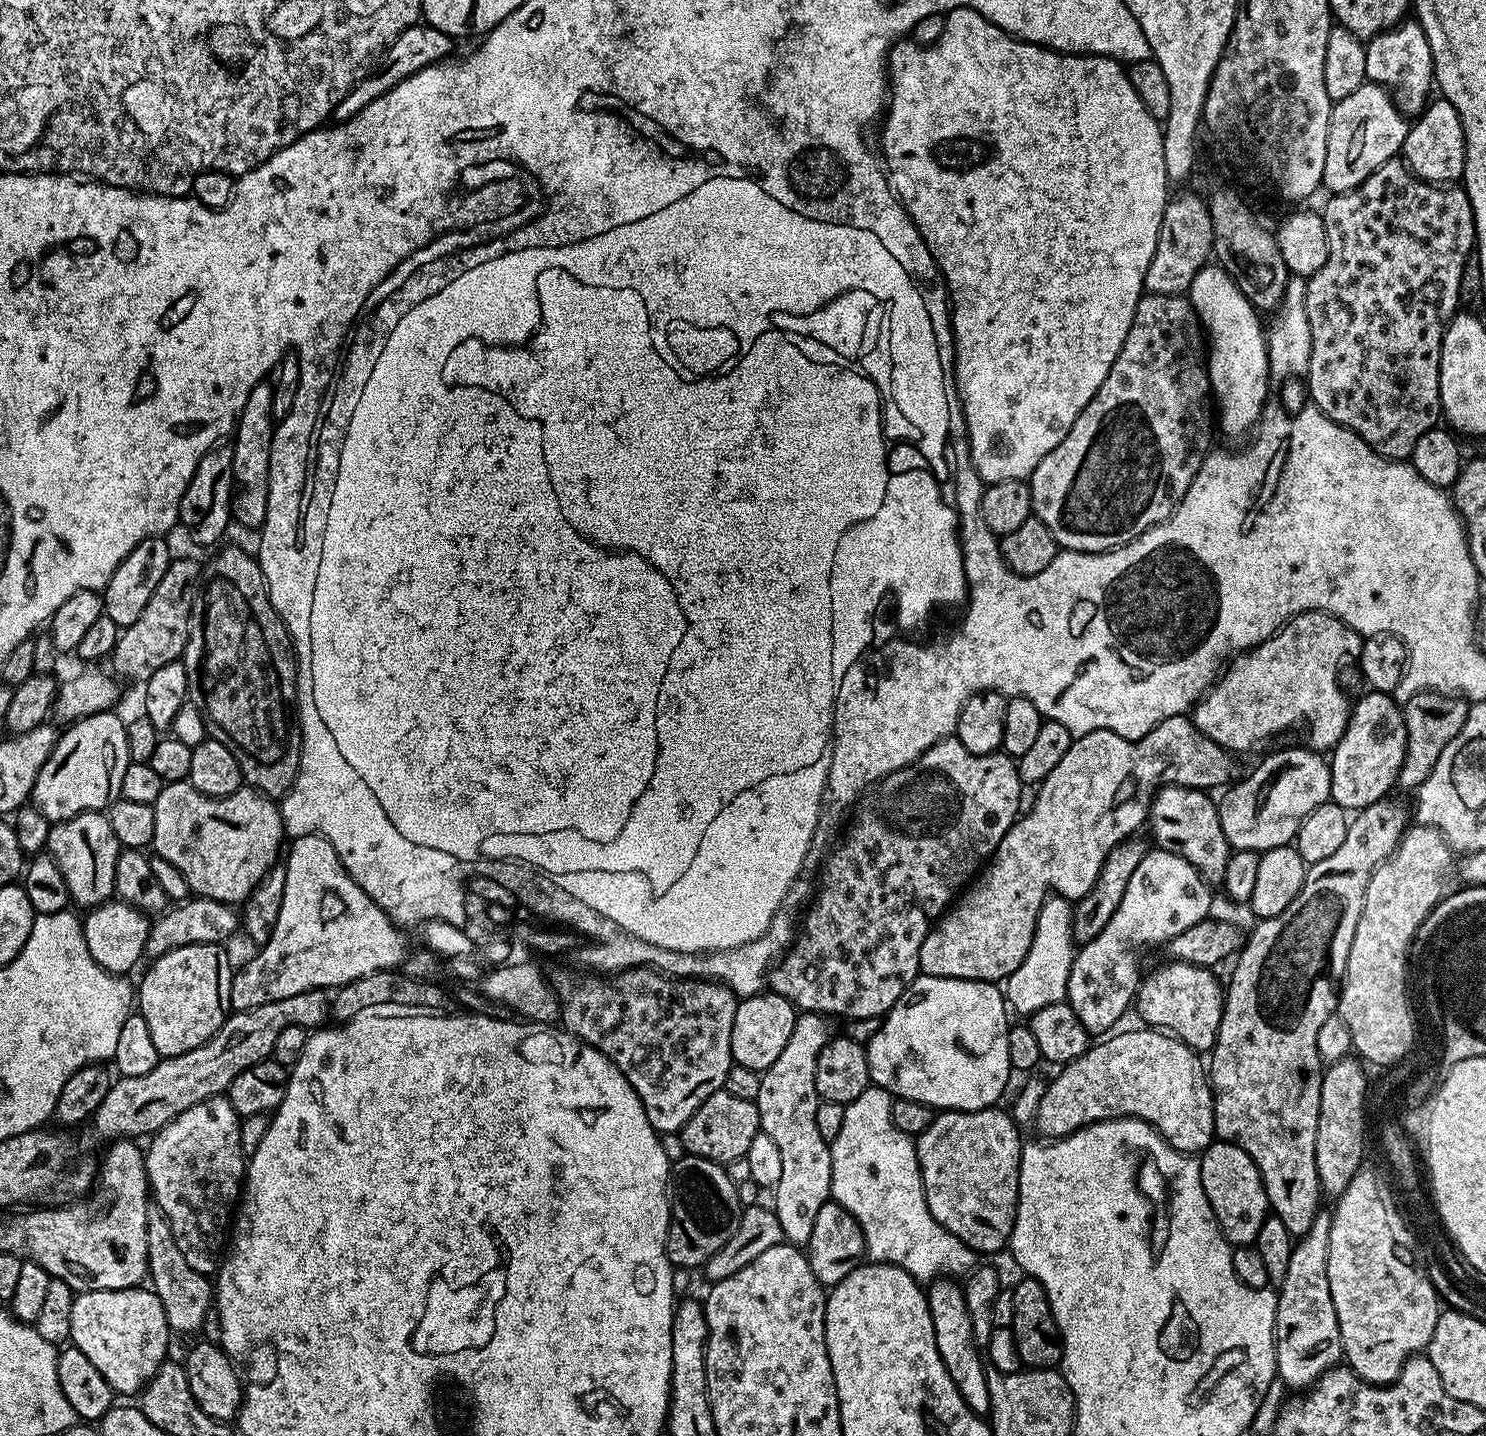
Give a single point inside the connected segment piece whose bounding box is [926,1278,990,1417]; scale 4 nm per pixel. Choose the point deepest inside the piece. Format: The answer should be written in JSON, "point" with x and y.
{"point":[956,1340]}

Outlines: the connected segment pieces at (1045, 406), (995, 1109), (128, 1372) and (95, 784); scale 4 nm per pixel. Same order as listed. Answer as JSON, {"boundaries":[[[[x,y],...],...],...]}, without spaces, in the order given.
{"boundaries":[[[[956,8],[953,12],[947,13],[947,21],[948,28],[945,33],[928,47],[905,38],[896,41],[892,45],[891,52],[888,53],[886,67],[890,81],[890,99],[886,105],[886,115],[882,120],[882,125],[884,124],[882,160],[900,203],[904,205],[904,209],[908,211],[908,217],[922,234],[930,254],[933,255],[933,262],[940,268],[947,284],[950,297],[950,332],[955,336],[956,392],[960,396],[960,409],[964,412],[972,464],[976,467],[981,481],[985,485],[990,485],[994,482],[1006,482],[1006,478],[1023,480],[1031,477],[1038,462],[1042,462],[1042,458],[1046,458],[1046,454],[1050,454],[1054,450],[1054,446],[1058,446],[1058,442],[1062,442],[1062,438],[1066,438],[1066,434],[1070,430],[1070,426],[1074,426],[1078,414],[1082,414],[1082,410],[1086,410],[1090,398],[1094,398],[1094,394],[1098,394],[1098,386],[1102,386],[1102,382],[1106,382],[1106,374],[1110,374],[1110,366],[1114,366],[1114,358],[1118,358],[1118,354],[1126,342],[1126,334],[1130,334],[1130,326],[1134,322],[1138,302],[1141,296],[1145,295],[1146,270],[1150,270],[1150,262],[1154,258],[1154,250],[1158,246],[1158,234],[1162,226],[1164,207],[1170,199],[1170,193],[1168,193],[1170,185],[1166,174],[1166,158],[1162,154],[1164,134],[1161,121],[1155,120],[1148,107],[1142,102],[1142,98],[1138,98],[1125,65],[1121,61],[1113,60],[1110,56],[1054,52],[1051,48],[1041,48],[1040,45],[1032,44],[1029,40],[1017,40],[1010,33],[1001,30],[996,21],[986,19],[974,8]]],[[[993,1106],[969,1112],[941,1111],[933,1115],[930,1126],[915,1137],[920,1177],[924,1179],[924,1197],[934,1219],[954,1238],[966,1242],[977,1254],[1000,1252],[1008,1248],[1018,1206],[1020,1185],[1021,1129],[1003,1107]]],[[[144,1286],[123,1288],[122,1290],[94,1290],[81,1292],[74,1298],[74,1311],[70,1313],[71,1343],[97,1368],[98,1374],[106,1378],[113,1393],[139,1393],[145,1384],[149,1384],[154,1374],[165,1363],[168,1352],[170,1329],[162,1302],[152,1290]]],[[[115,711],[99,712],[86,716],[82,720],[69,723],[65,732],[61,731],[56,738],[56,745],[46,758],[42,770],[38,770],[38,778],[32,787],[31,803],[39,808],[40,813],[49,822],[63,822],[83,812],[99,812],[107,809],[113,800],[120,796],[122,778],[126,774],[128,759],[128,743],[126,742],[126,724],[116,717]]]]}

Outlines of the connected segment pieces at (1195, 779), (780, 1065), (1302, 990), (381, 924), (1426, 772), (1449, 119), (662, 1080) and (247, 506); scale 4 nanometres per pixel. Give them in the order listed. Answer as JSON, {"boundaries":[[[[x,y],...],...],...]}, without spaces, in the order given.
{"boundaries":[[[[1187,715],[1158,722],[1158,726],[1154,726],[1154,730],[1141,740],[1127,740],[1110,730],[1094,730],[1085,736],[1075,737],[1070,750],[1066,750],[1066,755],[1058,761],[1058,766],[1054,766],[1054,770],[1050,770],[1035,789],[1036,801],[1032,809],[1029,812],[1027,809],[1017,819],[1002,842],[998,842],[996,851],[983,865],[979,875],[928,929],[920,951],[921,973],[959,980],[1007,981],[1008,976],[1022,966],[1030,950],[1040,907],[1049,893],[1062,896],[1068,902],[1080,900],[1094,886],[1108,851],[1139,833],[1136,831],[1140,827],[1145,827],[1152,797],[1161,786],[1176,784],[1180,788],[1223,789],[1241,779],[1242,771],[1236,760],[1239,759],[1228,749],[1206,738],[1206,734],[1202,734]]],[[[800,1012],[794,1022],[794,1031],[790,1033],[790,1042],[786,1042],[782,1054],[778,1054],[774,1066],[760,1073],[758,1098],[755,1101],[760,1115],[760,1130],[774,1141],[782,1157],[782,1178],[778,1178],[774,1189],[774,1211],[778,1222],[782,1222],[784,1240],[797,1246],[808,1245],[810,1233],[814,1231],[814,1218],[818,1218],[818,1210],[822,1210],[822,1206],[829,1203],[832,1195],[832,1149],[822,1135],[818,1134],[816,1115],[821,1102],[816,1089],[818,1054],[822,1054],[828,1041],[833,1039],[832,1024],[829,1017],[819,1012]]],[[[1385,798],[1359,809],[1349,819],[1346,839],[1342,842],[1342,846],[1338,846],[1338,851],[1330,854],[1330,858],[1322,858],[1322,862],[1311,865],[1305,871],[1304,885],[1302,890],[1298,890],[1294,902],[1290,902],[1290,906],[1286,906],[1286,910],[1282,910],[1282,914],[1278,914],[1274,918],[1260,920],[1257,923],[1257,928],[1249,936],[1247,934],[1234,960],[1236,965],[1232,968],[1232,981],[1226,984],[1222,1022],[1218,1026],[1216,1045],[1214,1045],[1210,1053],[1210,1059],[1212,1059],[1212,1068],[1210,1064],[1210,1083],[1214,1101],[1214,1118],[1216,1119],[1215,1135],[1221,1141],[1237,1144],[1242,1150],[1246,1150],[1246,1154],[1250,1154],[1254,1166],[1258,1166],[1260,1171],[1269,1209],[1284,1223],[1286,1230],[1290,1230],[1290,1234],[1294,1238],[1304,1236],[1306,1230],[1310,1230],[1317,1212],[1321,1211],[1322,1208],[1322,1204],[1320,1204],[1320,1200],[1322,1201],[1322,1189],[1320,1187],[1320,1179],[1318,1178],[1318,1166],[1314,1158],[1314,1142],[1318,1138],[1318,1102],[1322,1094],[1322,1061],[1316,1045],[1318,1042],[1318,1029],[1321,1028],[1322,1022],[1326,1022],[1326,1018],[1330,1018],[1337,1011],[1340,986],[1346,970],[1346,958],[1350,956],[1350,942],[1354,942],[1354,930],[1358,926],[1358,918],[1362,914],[1362,902],[1366,894],[1366,886],[1370,882],[1376,867],[1388,856],[1391,856],[1392,851],[1399,846],[1401,838],[1404,837],[1406,825],[1410,820],[1409,813],[1407,816],[1404,813],[1403,806],[1398,801],[1392,799]]],[[[298,836],[291,843],[292,849],[289,852],[287,849],[283,861],[286,886],[282,890],[278,922],[274,922],[268,941],[259,945],[257,952],[260,953],[250,957],[232,973],[230,1002],[233,1013],[254,1010],[268,1002],[291,998],[312,989],[336,990],[366,974],[399,969],[405,959],[401,929],[357,886],[346,866],[342,866],[334,846],[321,836]]],[[[1434,691],[1414,694],[1409,701],[1402,704],[1406,750],[1398,777],[1399,787],[1416,790],[1426,782],[1426,778],[1430,778],[1430,770],[1434,770],[1438,758],[1442,758],[1442,750],[1446,750],[1446,746],[1454,742],[1458,730],[1462,730],[1469,707],[1469,701],[1465,699],[1458,696],[1444,696]]],[[[1443,98],[1431,101],[1409,127],[1402,156],[1405,163],[1421,180],[1433,184],[1459,181],[1465,170],[1465,132],[1456,107]]],[[[651,966],[626,968],[609,975],[607,979],[600,974],[588,975],[592,976],[572,977],[568,972],[560,972],[556,977],[554,975],[551,977],[550,983],[554,989],[555,999],[557,1001],[560,999],[558,1016],[564,1019],[563,1027],[571,1032],[573,1036],[579,1038],[584,1044],[589,1044],[590,1047],[596,1048],[607,1060],[612,1060],[614,1066],[618,1066],[618,1070],[622,1070],[626,1082],[630,1082],[630,1086],[634,1086],[638,1098],[646,1110],[646,1118],[650,1118],[650,1126],[654,1126],[657,1133],[679,1133],[684,1123],[690,1118],[690,1114],[694,1114],[694,1110],[698,1110],[698,1106],[702,1106],[702,1102],[706,1102],[706,1098],[710,1098],[710,1094],[714,1094],[723,1089],[724,1083],[726,1082],[726,1074],[732,1068],[730,1034],[734,1026],[734,1014],[736,1013],[738,1003],[737,995],[723,983],[713,982],[711,979],[669,978],[665,973]]],[[[261,382],[250,390],[246,406],[242,406],[240,417],[236,420],[234,435],[230,447],[234,454],[232,479],[235,487],[232,490],[231,519],[244,528],[263,529],[266,522],[266,510],[270,502],[270,450],[274,417],[271,412],[272,384]]]]}

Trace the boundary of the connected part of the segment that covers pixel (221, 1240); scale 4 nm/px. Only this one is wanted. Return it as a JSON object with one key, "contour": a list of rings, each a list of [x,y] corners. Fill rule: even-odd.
{"contour":[[[227,1095],[210,1097],[208,1100],[190,1106],[184,1113],[165,1125],[151,1137],[144,1152],[144,1165],[148,1175],[150,1196],[169,1223],[174,1241],[190,1266],[205,1274],[219,1269],[226,1245],[230,1240],[230,1225],[238,1208],[238,1201],[246,1175],[246,1157],[240,1141],[242,1117],[234,1110]]]}

